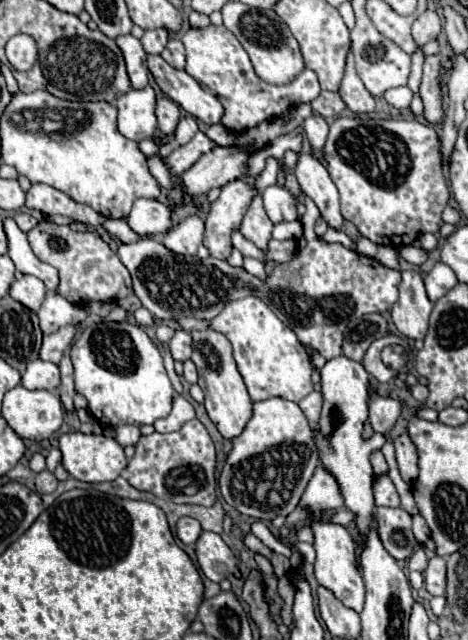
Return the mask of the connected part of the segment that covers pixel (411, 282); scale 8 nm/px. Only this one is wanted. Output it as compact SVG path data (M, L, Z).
M402 271L400 297L392 307L392 321L408 339L424 339L432 303L426 297L424 281L416 271Z

